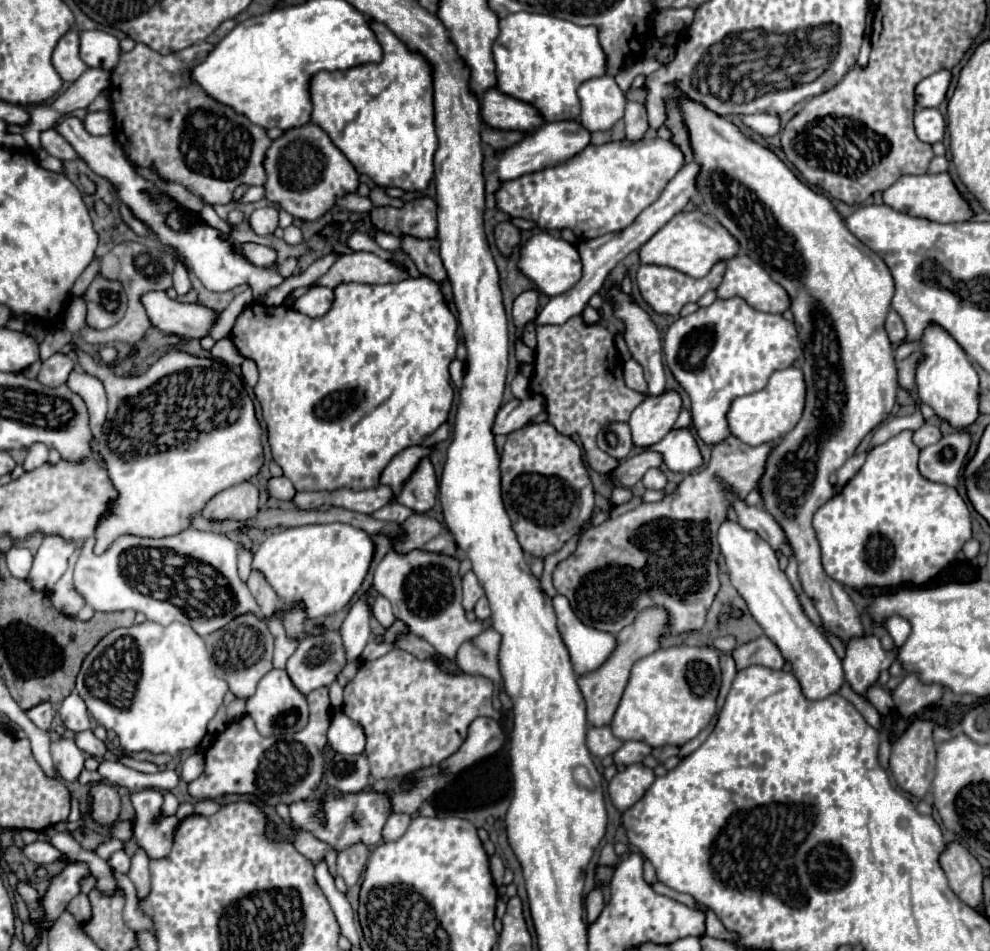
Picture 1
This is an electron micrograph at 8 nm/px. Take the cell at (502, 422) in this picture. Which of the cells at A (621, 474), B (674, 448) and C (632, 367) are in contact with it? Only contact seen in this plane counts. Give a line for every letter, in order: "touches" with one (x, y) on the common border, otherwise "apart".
A: apart
B: apart
C: apart

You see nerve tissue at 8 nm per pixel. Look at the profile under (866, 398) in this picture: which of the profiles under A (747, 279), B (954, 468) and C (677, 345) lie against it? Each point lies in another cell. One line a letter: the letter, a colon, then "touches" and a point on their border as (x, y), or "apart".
A: touches (769, 275)
B: apart
C: touches (798, 339)

